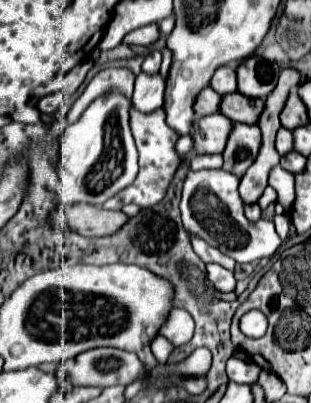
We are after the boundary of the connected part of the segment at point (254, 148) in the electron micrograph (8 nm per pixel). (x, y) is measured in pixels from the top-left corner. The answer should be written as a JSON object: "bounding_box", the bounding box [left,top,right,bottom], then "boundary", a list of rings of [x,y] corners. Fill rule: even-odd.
{"bounding_box":[224,125,262,177],"boundary":[[[236,125],[230,133],[230,141],[226,143],[224,169],[242,177],[246,169],[256,161],[262,147],[262,133],[258,125]]]}

